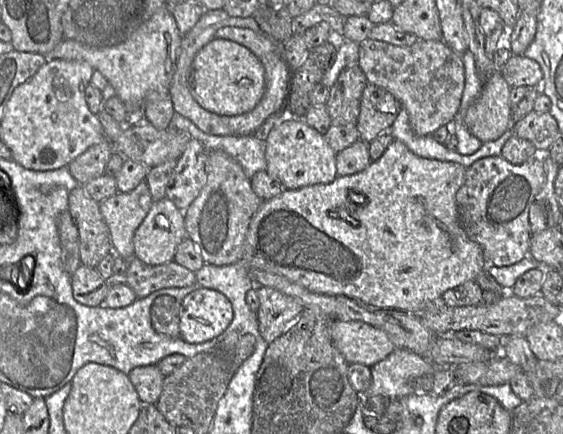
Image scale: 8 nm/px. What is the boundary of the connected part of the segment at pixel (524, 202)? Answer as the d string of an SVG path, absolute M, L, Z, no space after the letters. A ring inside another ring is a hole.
M543 154L514 165L501 156L478 159L466 168L465 181L456 193L456 207L467 235L483 250L488 265L505 267L529 255L529 208L545 183Z

